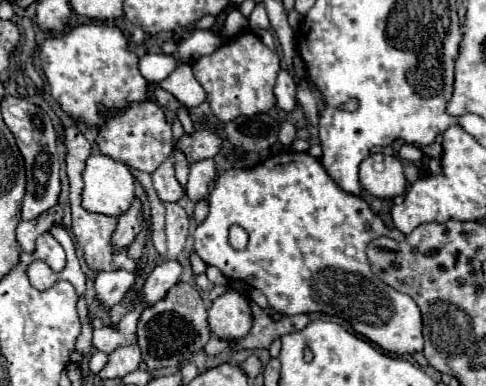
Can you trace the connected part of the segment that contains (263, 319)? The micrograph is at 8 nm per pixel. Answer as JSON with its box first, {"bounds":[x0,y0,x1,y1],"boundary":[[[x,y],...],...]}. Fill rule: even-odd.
{"bounds":[231,303,309,351],"boundary":[[[255,303],[251,305],[251,313],[253,313],[253,327],[247,333],[247,337],[239,343],[233,343],[231,349],[233,351],[241,351],[241,349],[269,349],[271,343],[287,333],[295,333],[301,331],[309,325],[309,317],[307,315],[279,315],[273,311],[265,311]]]}

